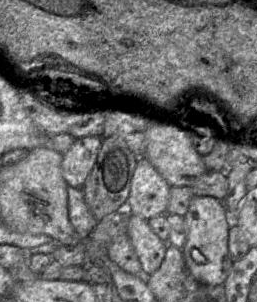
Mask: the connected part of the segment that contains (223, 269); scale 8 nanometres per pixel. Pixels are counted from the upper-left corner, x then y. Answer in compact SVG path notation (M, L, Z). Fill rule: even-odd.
M194 196L184 215L186 243L182 248L191 275L205 285L224 284L233 261L228 250L231 217L222 201L211 196Z

